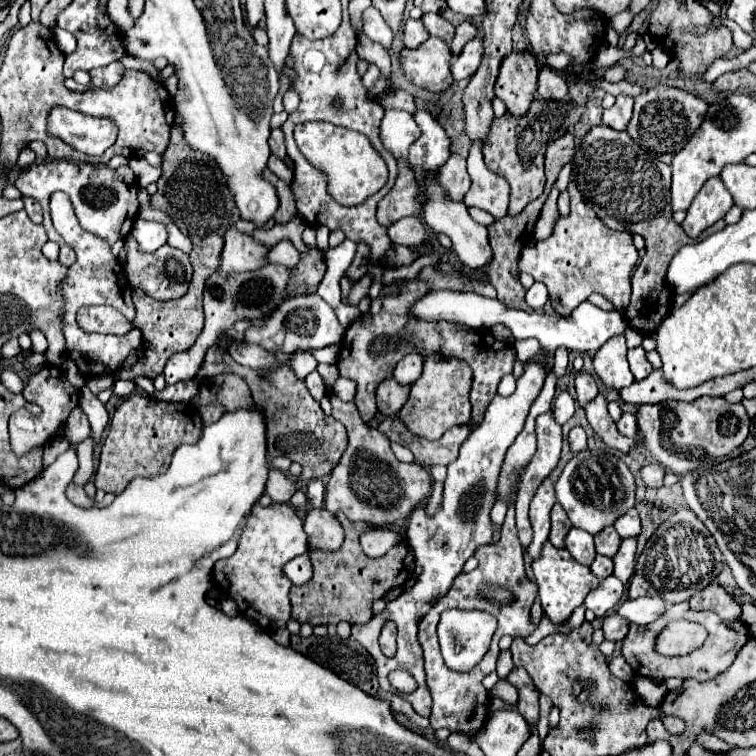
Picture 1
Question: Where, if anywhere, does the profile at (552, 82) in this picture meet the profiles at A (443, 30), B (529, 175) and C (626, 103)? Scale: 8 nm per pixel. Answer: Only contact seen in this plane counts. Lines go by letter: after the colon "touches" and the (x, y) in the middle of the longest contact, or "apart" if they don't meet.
A: apart
B: touches (556, 98)
C: apart

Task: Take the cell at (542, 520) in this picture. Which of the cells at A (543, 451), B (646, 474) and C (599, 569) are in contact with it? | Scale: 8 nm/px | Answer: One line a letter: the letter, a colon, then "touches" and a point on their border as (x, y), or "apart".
A: touches (528, 511)
B: apart
C: apart

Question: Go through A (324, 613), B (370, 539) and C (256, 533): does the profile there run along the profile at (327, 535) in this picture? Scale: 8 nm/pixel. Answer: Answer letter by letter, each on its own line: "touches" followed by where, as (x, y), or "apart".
A: touches (341, 543)
B: apart
C: touches (305, 534)

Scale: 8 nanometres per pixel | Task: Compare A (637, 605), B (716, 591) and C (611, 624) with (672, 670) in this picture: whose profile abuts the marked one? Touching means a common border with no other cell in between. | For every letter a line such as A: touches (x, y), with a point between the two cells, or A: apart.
A: touches (650, 622)
B: touches (713, 612)
C: touches (627, 632)

